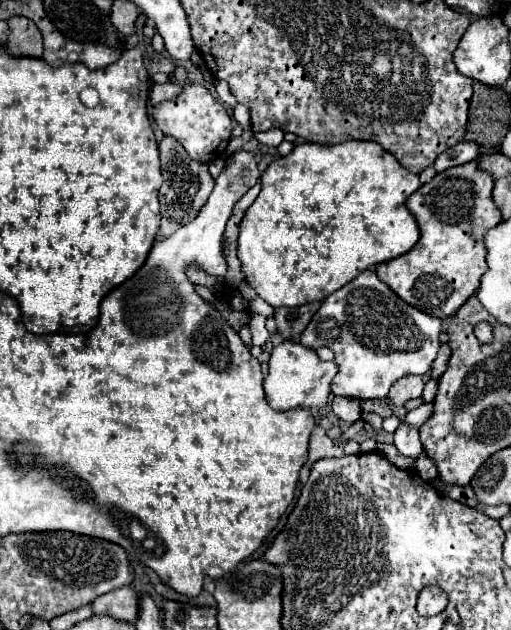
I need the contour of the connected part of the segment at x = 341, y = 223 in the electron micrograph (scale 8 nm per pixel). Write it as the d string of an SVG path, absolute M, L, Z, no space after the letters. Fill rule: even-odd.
M347 141L339 145L297 145L289 155L279 157L265 169L261 175L261 193L245 211L239 225L237 255L245 281L275 309L323 301L327 295L353 281L361 271L373 269L415 247L421 231L405 203L419 187L419 177L403 169L379 143Z

